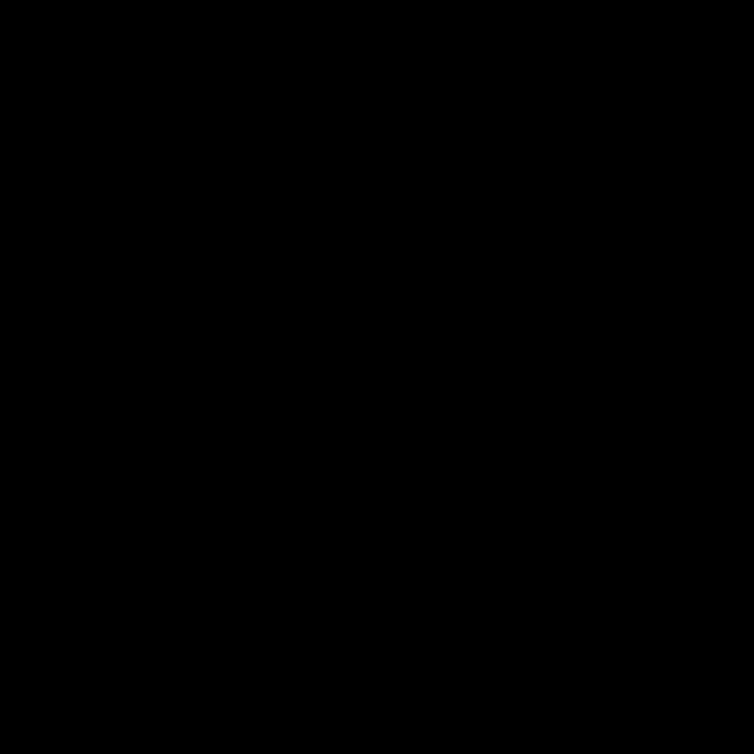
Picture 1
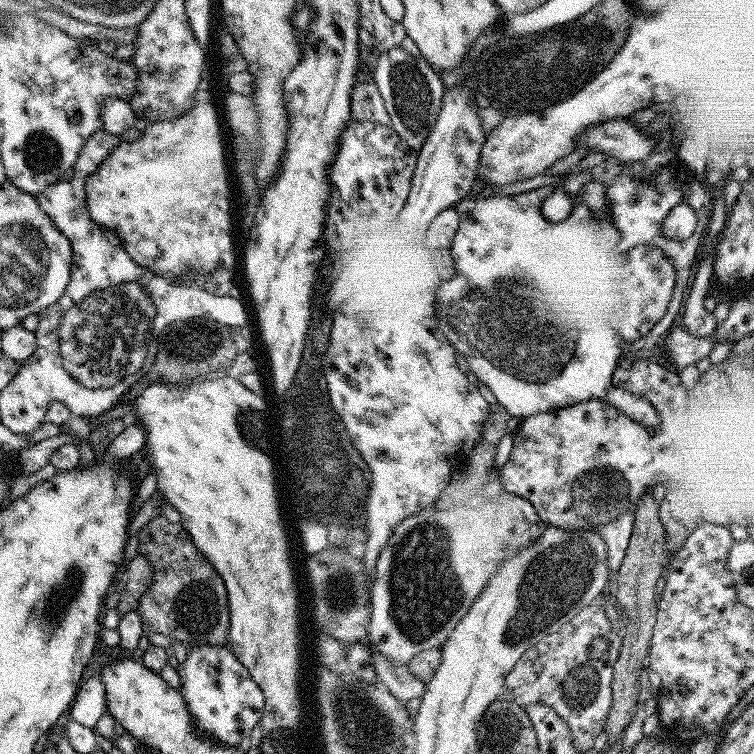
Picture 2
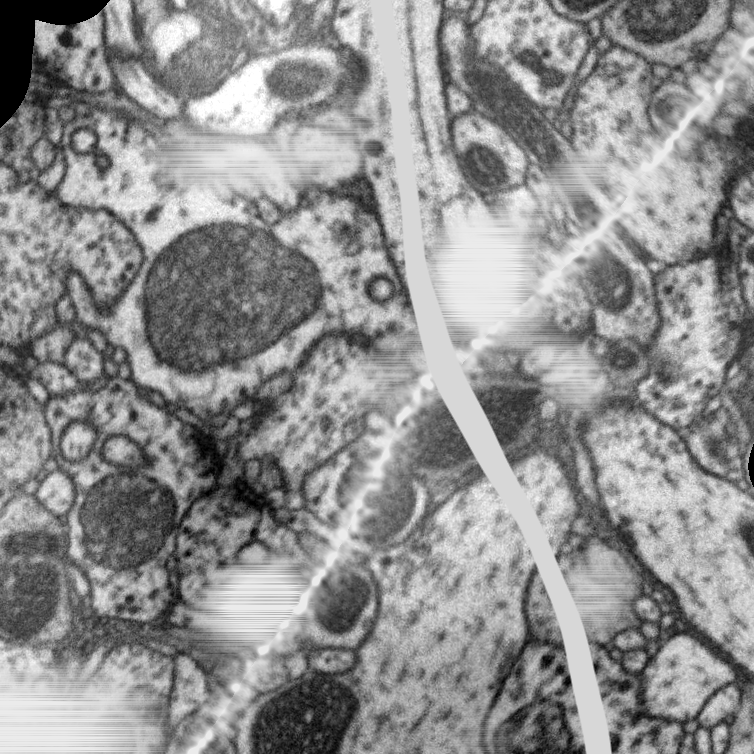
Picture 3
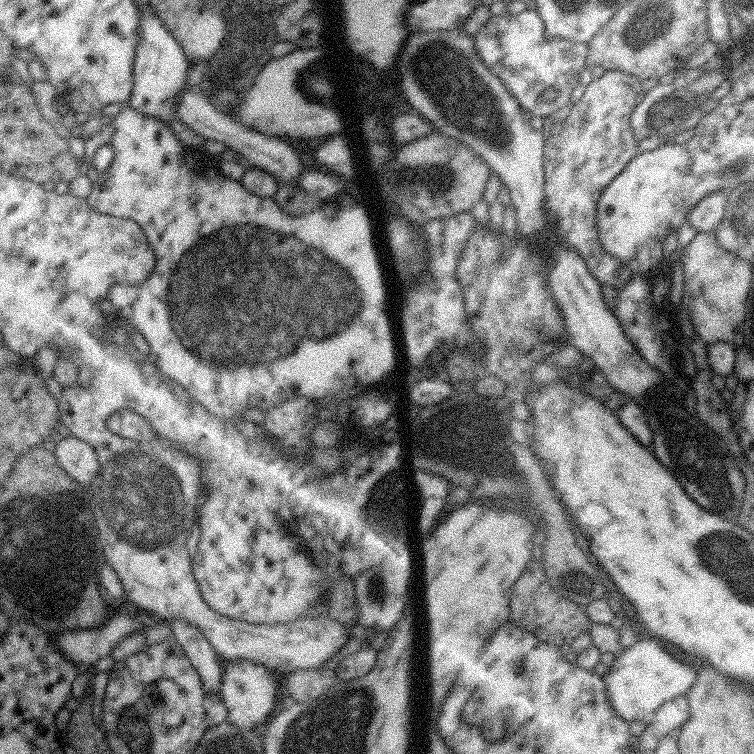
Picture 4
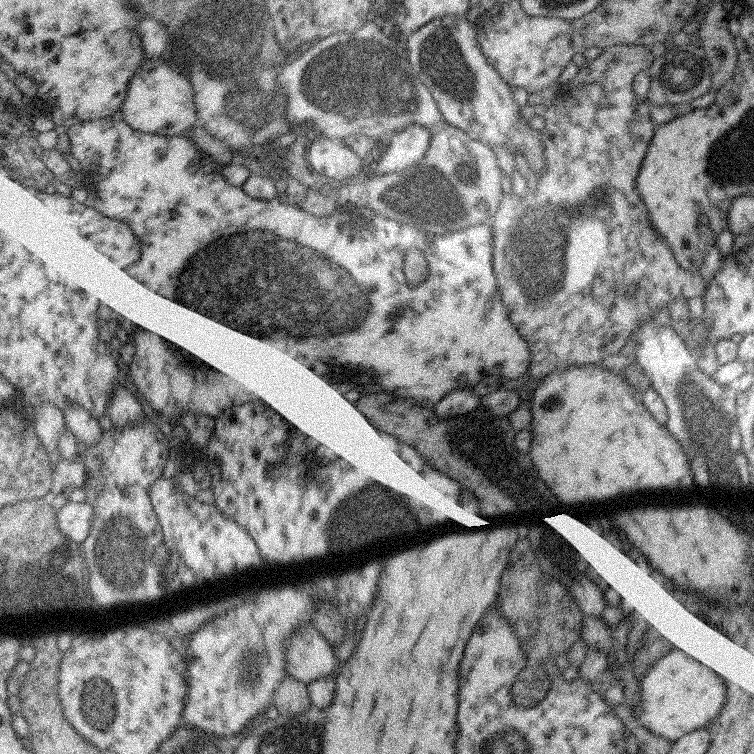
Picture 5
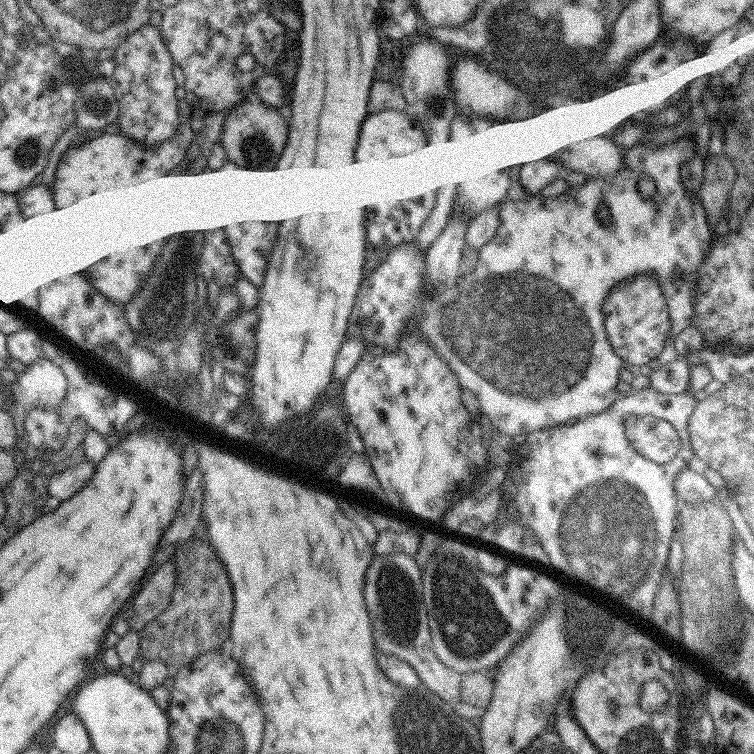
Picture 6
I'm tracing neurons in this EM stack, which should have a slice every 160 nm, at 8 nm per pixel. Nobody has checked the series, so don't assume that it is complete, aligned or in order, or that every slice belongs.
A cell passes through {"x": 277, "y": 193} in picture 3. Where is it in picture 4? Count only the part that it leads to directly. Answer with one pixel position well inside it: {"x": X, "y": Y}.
{"x": 266, "y": 153}

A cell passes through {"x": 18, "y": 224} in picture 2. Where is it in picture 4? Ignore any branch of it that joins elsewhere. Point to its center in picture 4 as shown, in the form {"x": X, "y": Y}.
{"x": 714, "y": 283}

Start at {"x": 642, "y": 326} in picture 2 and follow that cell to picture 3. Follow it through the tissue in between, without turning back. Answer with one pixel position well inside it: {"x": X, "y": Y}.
{"x": 4, "y": 250}

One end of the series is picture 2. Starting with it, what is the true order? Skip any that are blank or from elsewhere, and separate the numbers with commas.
2, 6, 3, 4, 5

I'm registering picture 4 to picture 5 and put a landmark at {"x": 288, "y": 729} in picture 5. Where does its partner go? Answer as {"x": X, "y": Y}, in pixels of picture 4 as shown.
{"x": 307, "y": 720}

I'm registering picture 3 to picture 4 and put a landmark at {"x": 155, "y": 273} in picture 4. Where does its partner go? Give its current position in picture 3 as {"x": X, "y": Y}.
{"x": 130, "y": 268}

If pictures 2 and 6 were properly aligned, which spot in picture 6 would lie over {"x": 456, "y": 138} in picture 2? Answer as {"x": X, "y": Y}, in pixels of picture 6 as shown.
{"x": 474, "y": 108}

